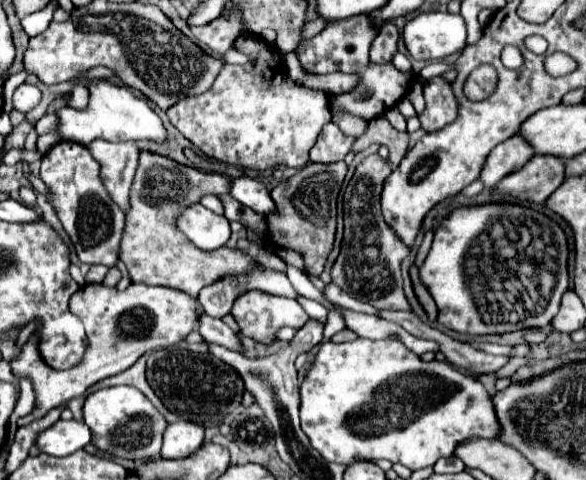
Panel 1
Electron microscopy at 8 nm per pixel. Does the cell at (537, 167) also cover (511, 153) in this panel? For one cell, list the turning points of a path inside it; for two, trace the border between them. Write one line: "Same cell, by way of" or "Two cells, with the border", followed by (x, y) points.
Two cells, with the border (496, 188), (496, 186), (499, 184), (499, 181), (502, 181), (505, 177), (507, 177), (507, 175), (510, 175), (515, 171), (520, 171), (536, 154)

